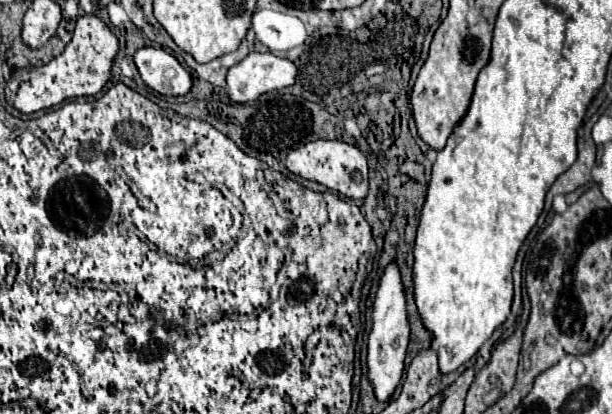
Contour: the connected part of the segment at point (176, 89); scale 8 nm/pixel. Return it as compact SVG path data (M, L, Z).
M145 46L133 56L141 80L163 96L181 96L191 88L191 74L163 48Z

